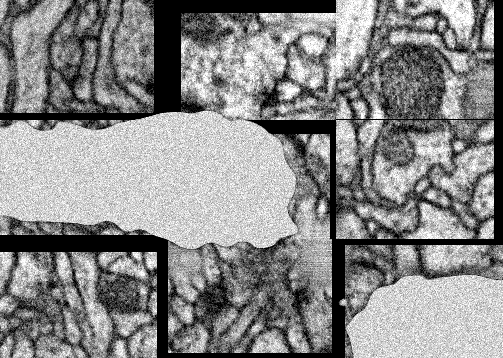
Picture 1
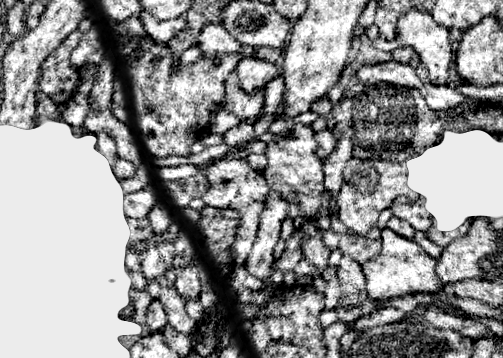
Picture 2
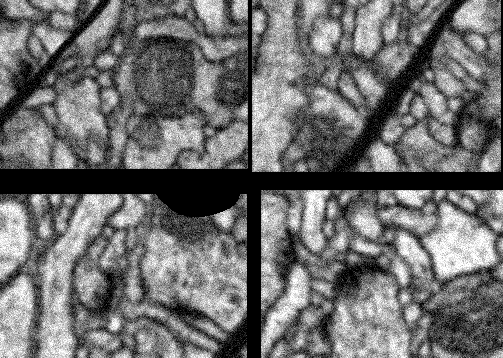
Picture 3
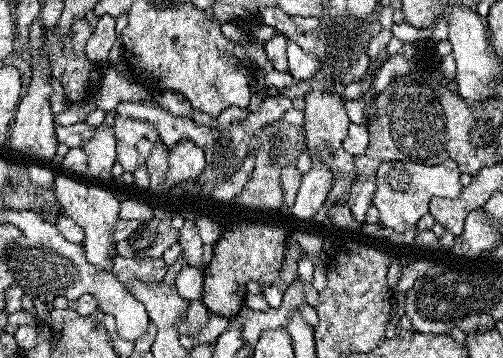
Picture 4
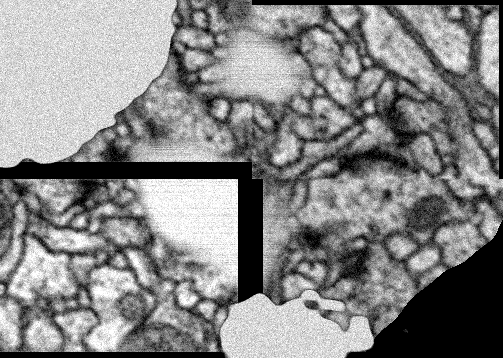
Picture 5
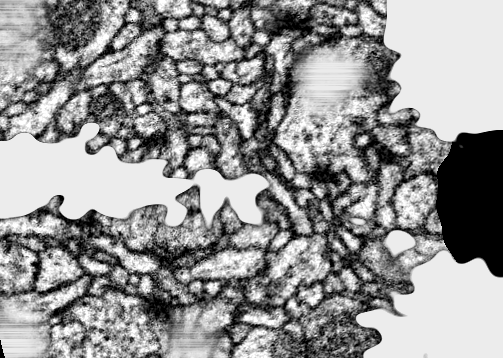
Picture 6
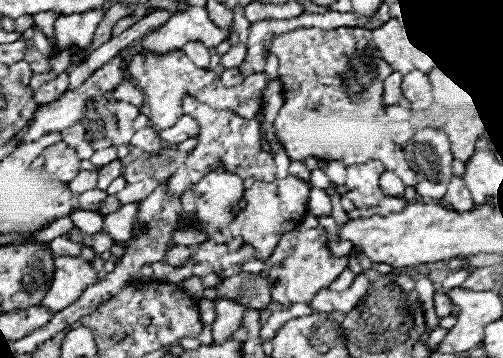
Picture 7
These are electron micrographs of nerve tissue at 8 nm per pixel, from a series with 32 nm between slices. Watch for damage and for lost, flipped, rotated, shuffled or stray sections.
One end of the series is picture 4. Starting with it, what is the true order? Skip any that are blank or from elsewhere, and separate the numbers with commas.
4, 5, 6, 3, 2, 1, 7

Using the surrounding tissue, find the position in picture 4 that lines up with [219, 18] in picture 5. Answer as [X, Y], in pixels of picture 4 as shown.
[160, 240]

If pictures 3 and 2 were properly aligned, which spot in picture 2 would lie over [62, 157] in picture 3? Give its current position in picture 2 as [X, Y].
[273, 202]

